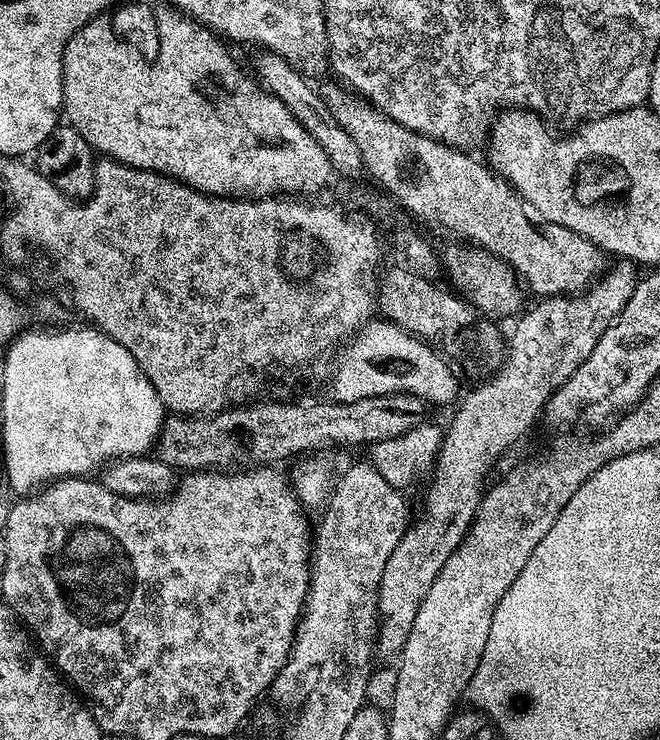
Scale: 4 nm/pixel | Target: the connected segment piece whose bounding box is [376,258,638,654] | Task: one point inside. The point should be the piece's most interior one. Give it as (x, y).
(554, 338)

